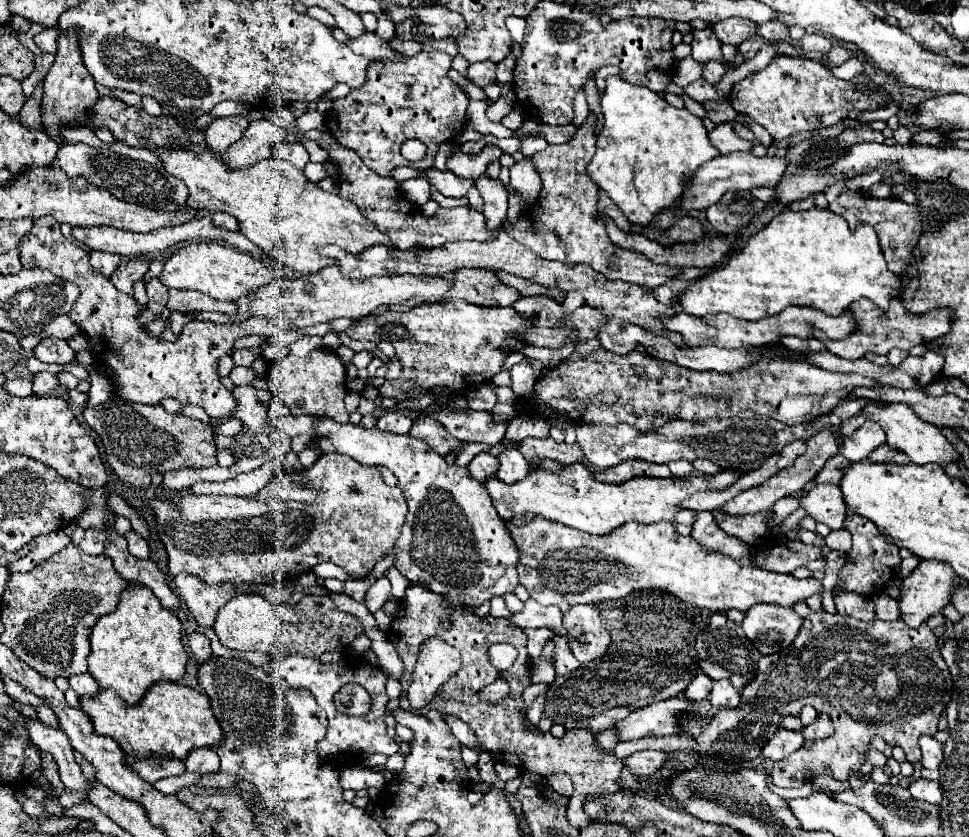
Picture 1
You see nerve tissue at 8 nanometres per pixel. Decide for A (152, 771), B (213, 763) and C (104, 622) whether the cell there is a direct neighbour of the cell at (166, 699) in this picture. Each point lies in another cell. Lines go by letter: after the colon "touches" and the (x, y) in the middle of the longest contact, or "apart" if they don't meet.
A: touches (160, 758)
B: touches (199, 747)
C: touches (143, 695)

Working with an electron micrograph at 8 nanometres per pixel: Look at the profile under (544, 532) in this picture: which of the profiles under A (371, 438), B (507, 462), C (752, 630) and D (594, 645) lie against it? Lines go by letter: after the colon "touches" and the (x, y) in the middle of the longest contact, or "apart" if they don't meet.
A: touches (517, 548)
B: apart
C: touches (768, 603)
D: touches (579, 604)

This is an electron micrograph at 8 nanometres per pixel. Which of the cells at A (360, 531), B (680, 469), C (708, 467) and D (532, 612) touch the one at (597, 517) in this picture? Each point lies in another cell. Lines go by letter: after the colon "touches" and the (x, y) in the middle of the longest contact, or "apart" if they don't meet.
A: apart
B: touches (684, 476)
C: touches (707, 475)
D: apart

